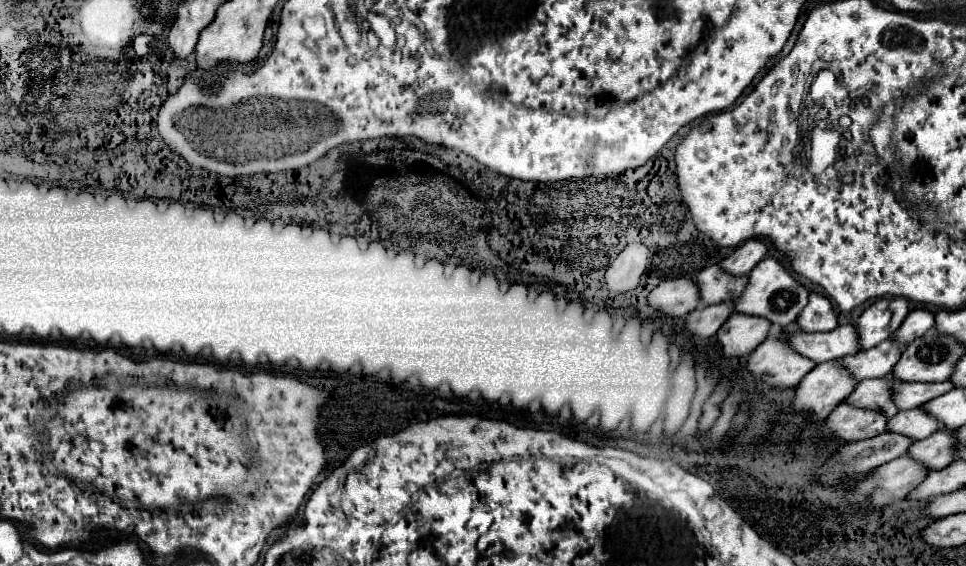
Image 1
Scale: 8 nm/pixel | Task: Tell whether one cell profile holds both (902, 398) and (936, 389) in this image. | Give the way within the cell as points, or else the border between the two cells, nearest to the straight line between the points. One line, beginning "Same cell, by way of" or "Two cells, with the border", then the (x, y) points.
Same cell, by way of (915, 398)

